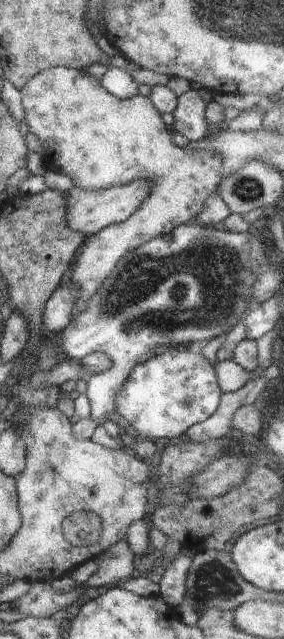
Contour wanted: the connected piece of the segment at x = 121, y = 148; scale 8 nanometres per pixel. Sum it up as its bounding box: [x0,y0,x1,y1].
[18,68,221,321]

